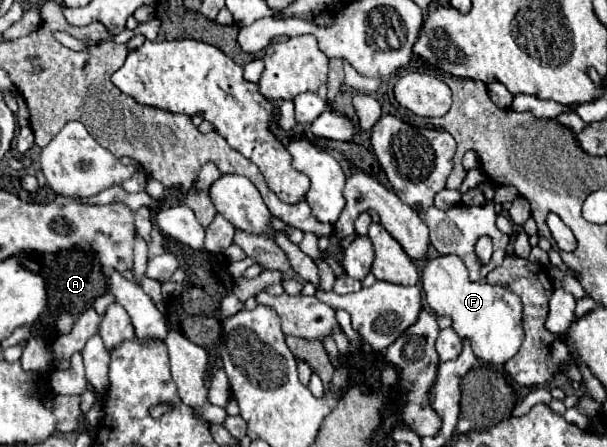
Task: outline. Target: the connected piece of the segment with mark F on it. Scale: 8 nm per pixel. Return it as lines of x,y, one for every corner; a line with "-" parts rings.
435,255
427,257
421,267
421,285
425,303
441,317
449,317
453,321
453,329
461,339
469,339
473,353
485,363
507,363
521,347
523,327
521,327
521,297
503,285
491,285
487,281
471,281
469,271
461,257
457,255

